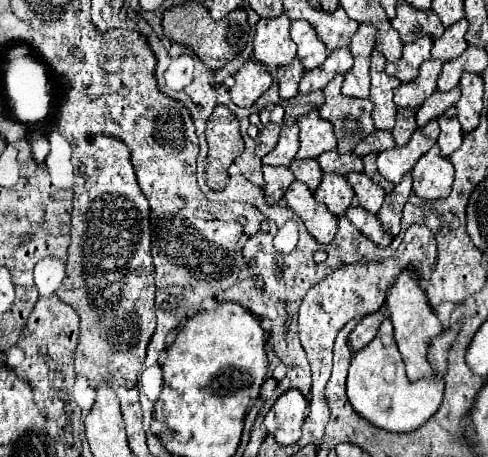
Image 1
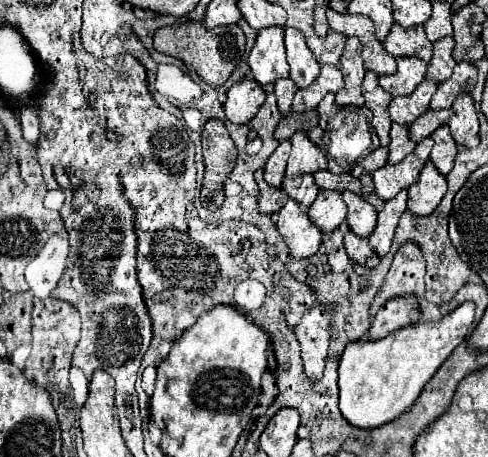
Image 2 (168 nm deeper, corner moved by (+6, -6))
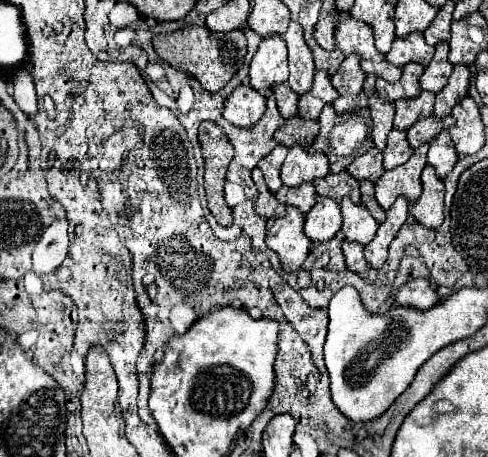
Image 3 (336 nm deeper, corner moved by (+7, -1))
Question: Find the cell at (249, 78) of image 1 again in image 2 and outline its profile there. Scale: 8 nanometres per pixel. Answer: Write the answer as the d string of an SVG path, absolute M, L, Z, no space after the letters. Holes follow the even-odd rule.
M244 79L228 89L228 101L224 103L224 111L232 123L244 125L250 119L254 119L262 103L264 103L262 87L254 83L254 79Z

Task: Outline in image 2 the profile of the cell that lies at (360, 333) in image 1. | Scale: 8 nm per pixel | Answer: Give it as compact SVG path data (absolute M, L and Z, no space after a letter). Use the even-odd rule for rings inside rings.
M402 295L402 299L390 299L374 317L368 329L370 339L382 339L386 333L420 321L420 305L416 295Z

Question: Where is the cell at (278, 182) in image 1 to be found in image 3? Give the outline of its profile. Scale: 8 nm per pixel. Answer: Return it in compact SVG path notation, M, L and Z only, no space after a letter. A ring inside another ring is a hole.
M259 168L253 170L253 182L257 184L257 190L259 190L259 194L255 198L255 212L263 218L281 218L285 214L285 204L281 204L275 198L275 194L269 192Z

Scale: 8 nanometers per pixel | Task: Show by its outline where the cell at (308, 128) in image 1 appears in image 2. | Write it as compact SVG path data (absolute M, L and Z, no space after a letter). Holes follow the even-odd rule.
M294 133L292 139L292 153L288 159L288 167L286 167L286 177L298 177L298 175L306 175L306 173L316 173L328 167L328 159L324 155L324 151L320 147L316 147L308 135Z

